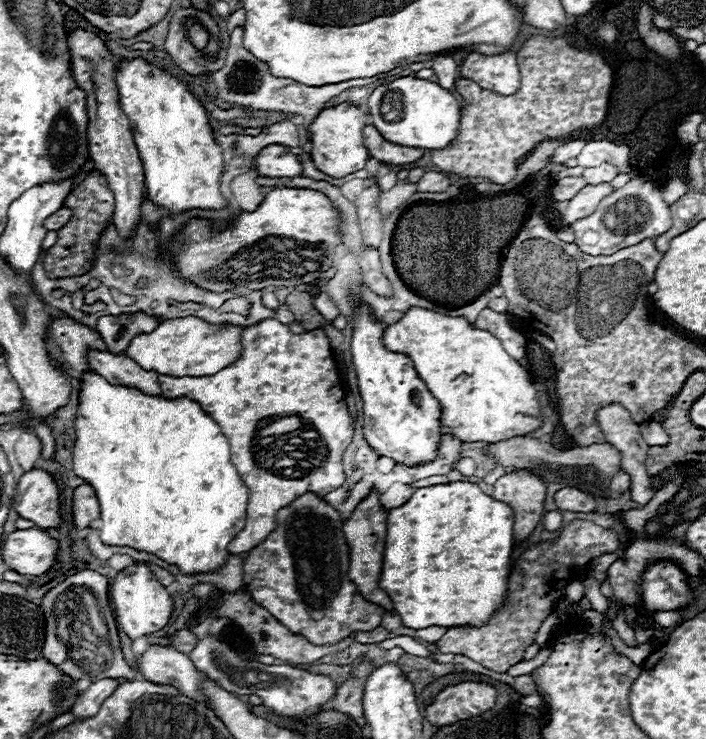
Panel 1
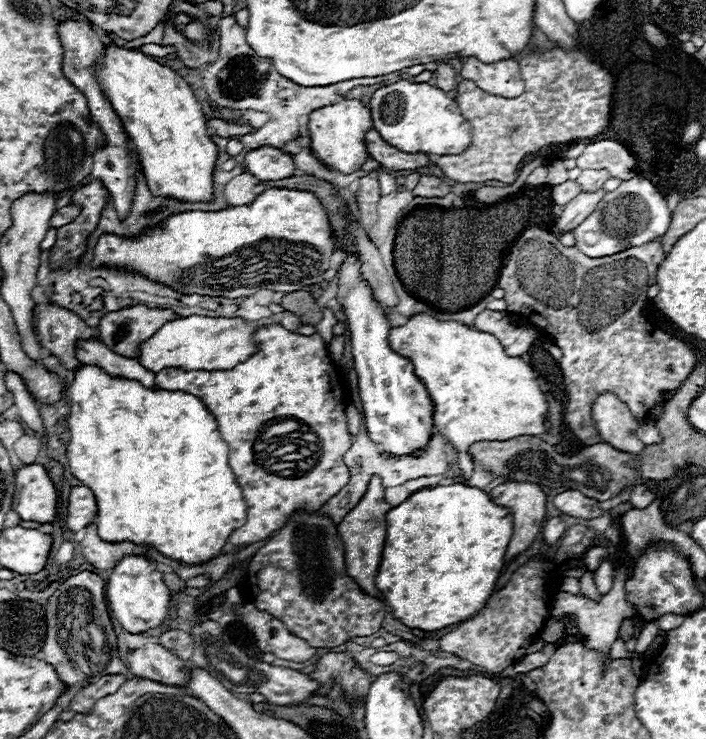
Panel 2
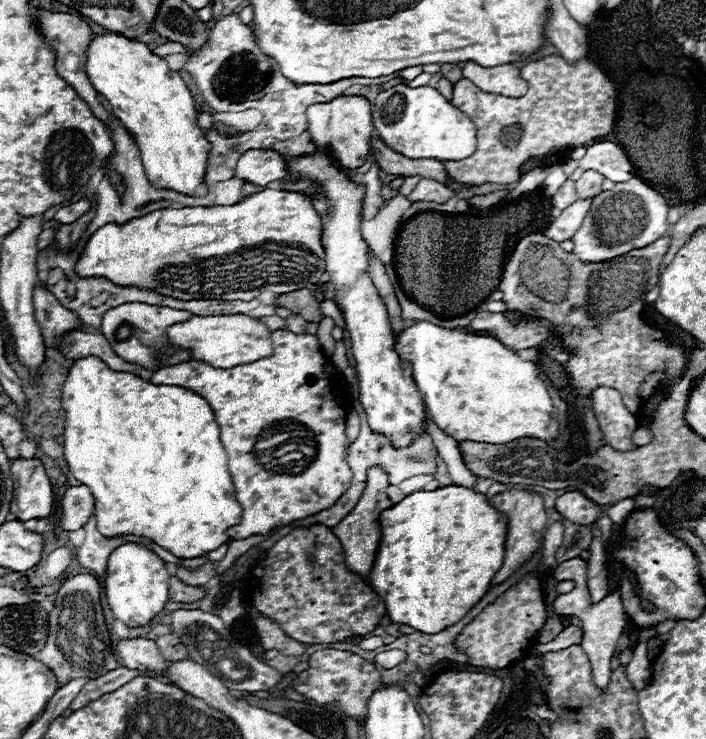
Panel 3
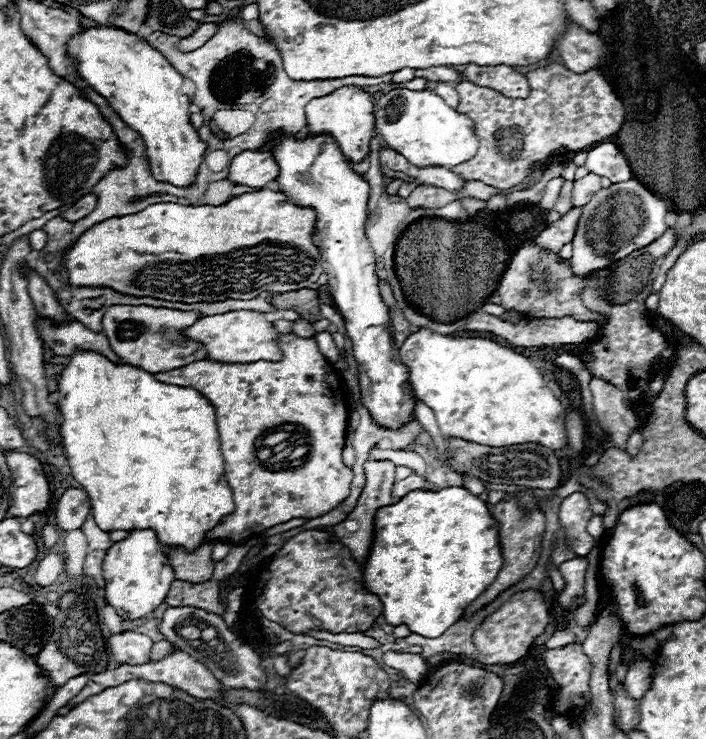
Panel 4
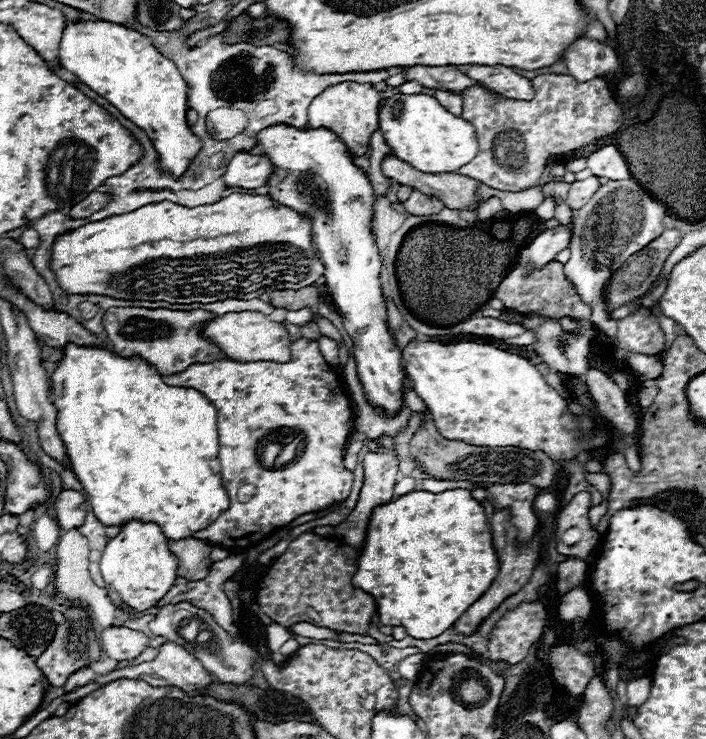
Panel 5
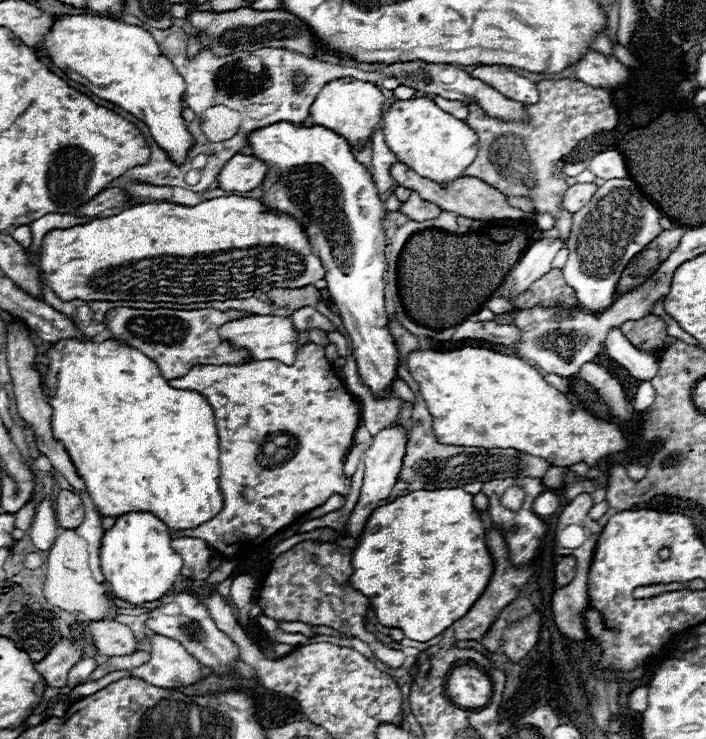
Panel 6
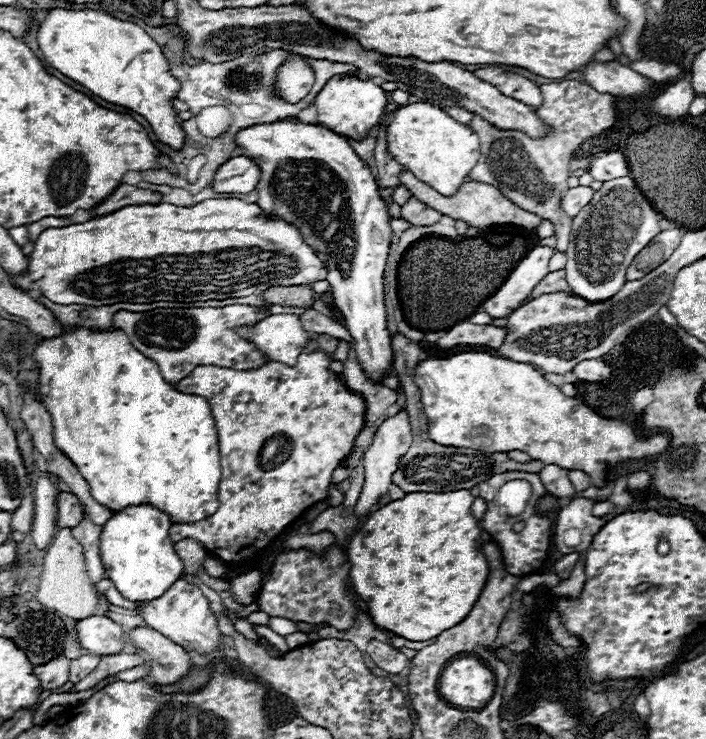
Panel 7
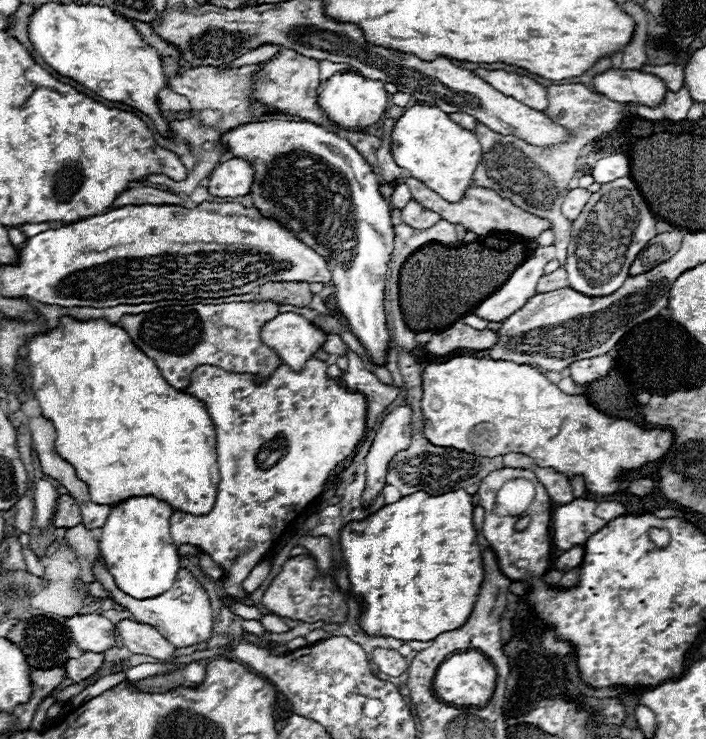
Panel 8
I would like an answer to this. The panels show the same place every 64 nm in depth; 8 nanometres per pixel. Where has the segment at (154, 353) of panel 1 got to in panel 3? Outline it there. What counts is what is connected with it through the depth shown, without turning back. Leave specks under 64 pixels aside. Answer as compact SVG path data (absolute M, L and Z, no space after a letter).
M246 314L228 316L192 316L184 324L174 324L166 330L168 340L176 348L192 348L194 360L208 362L216 368L232 368L238 364L248 364L260 358L272 356L272 330L264 326L258 318Z

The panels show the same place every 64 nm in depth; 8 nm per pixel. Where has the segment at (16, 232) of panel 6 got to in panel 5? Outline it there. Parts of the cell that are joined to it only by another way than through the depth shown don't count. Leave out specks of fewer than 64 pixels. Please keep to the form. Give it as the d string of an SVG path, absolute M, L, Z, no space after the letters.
M26 228L24 232L22 232L22 236L20 236L20 244L24 246L24 248L34 248L34 246L38 246L38 234L36 234L36 230L34 228Z

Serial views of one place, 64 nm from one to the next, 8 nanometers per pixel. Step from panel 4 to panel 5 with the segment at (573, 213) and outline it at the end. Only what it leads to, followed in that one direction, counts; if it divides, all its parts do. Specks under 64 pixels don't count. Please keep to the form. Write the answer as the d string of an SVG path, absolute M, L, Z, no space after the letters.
M558 228L558 230L546 230L542 232L534 242L524 248L520 253L520 258L528 258L532 268L544 268L548 262L554 260L554 256L568 248L570 242L570 228Z

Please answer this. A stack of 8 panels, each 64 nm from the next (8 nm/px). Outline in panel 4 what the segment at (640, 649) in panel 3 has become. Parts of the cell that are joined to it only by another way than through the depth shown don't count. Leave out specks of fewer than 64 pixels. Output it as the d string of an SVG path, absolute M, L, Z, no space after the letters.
M640 658L632 664L632 668L626 674L626 680L624 680L626 692L632 700L640 700L648 692L650 684L652 684L652 666L648 660Z

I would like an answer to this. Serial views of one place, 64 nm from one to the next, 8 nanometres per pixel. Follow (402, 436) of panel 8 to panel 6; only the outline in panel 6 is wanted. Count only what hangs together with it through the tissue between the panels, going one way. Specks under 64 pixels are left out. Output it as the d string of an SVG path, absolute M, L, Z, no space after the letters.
M392 424L390 428L384 428L380 430L374 440L372 440L372 446L364 452L364 464L366 464L366 474L364 474L364 486L362 486L362 492L360 492L360 500L356 504L356 508L352 510L350 514L350 520L348 520L348 534L352 538L360 536L360 528L364 528L364 520L368 520L368 516L372 514L372 508L378 508L382 500L386 500L396 484L396 476L400 472L400 466L402 466L402 458L404 458L404 452L406 452L406 444L408 444L408 436L406 436L406 430L398 424Z

